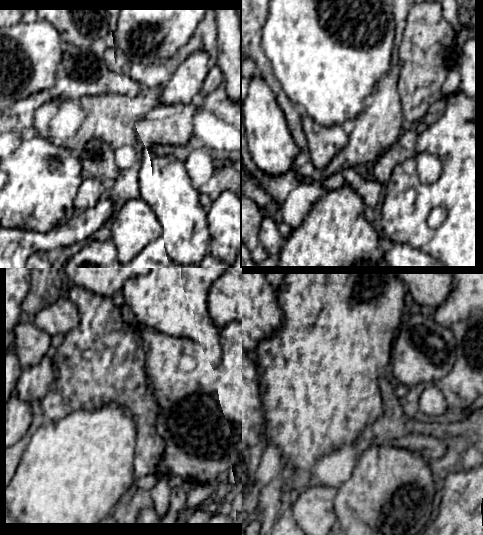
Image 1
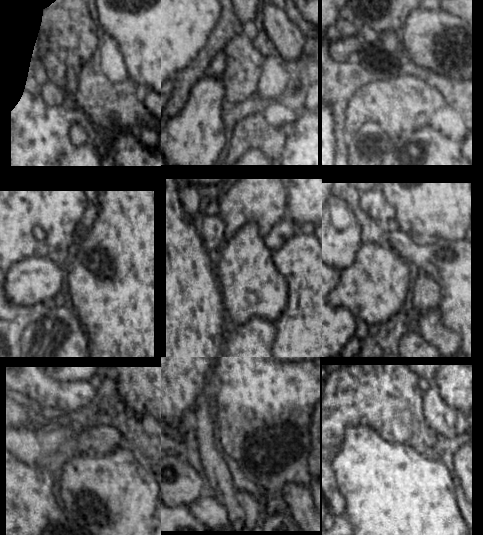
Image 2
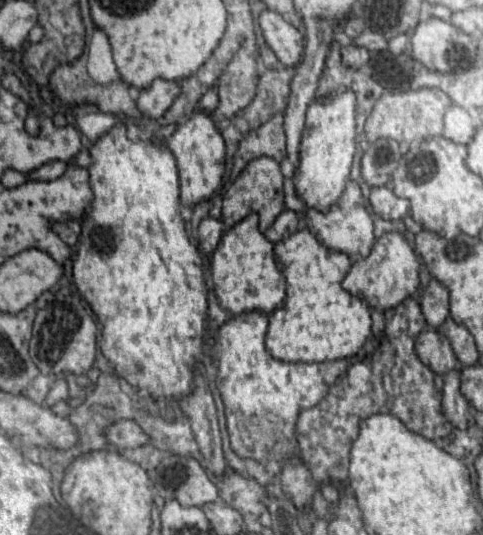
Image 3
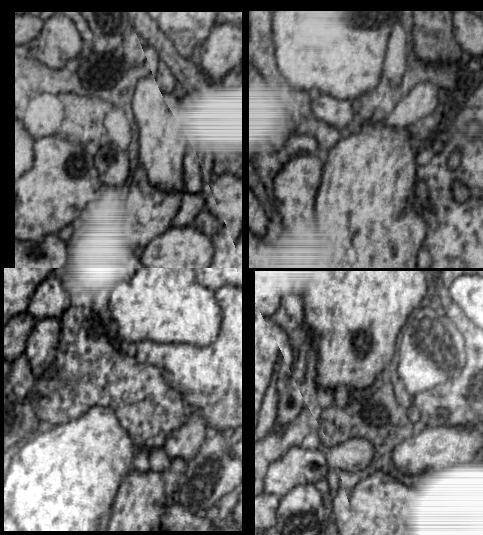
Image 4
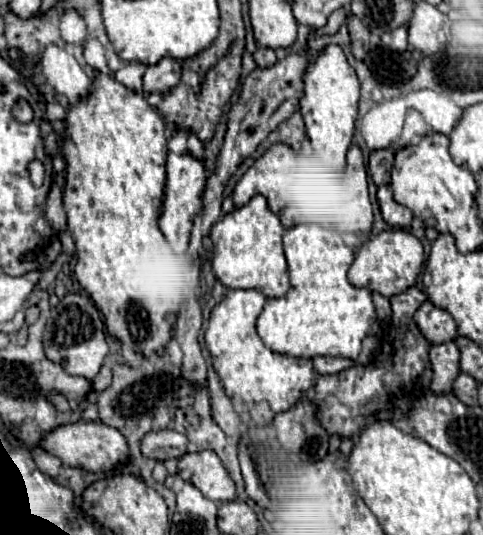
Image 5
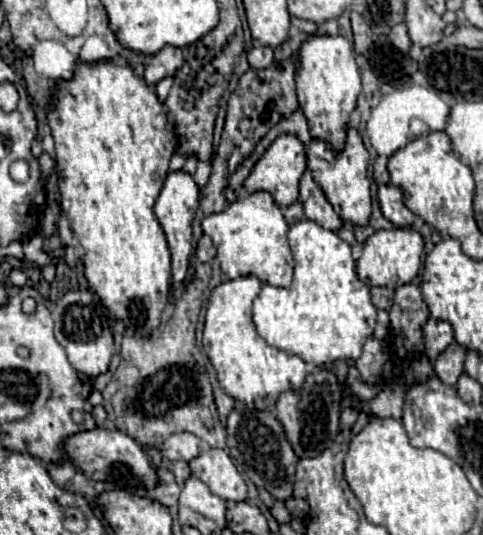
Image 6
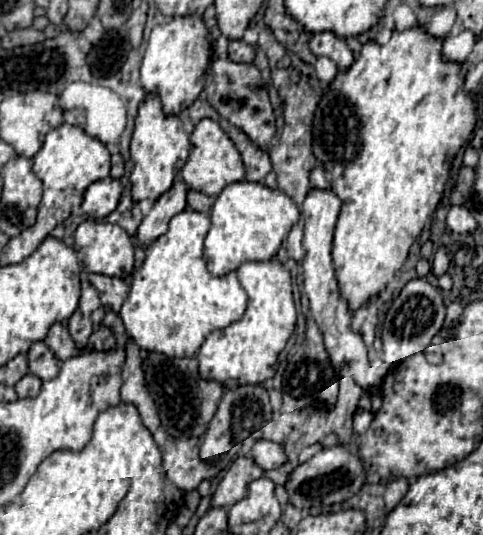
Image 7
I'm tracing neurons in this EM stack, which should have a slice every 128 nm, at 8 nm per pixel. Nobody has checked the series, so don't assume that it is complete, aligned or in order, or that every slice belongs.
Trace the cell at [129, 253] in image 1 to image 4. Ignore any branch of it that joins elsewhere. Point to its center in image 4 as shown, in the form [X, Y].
[147, 212]

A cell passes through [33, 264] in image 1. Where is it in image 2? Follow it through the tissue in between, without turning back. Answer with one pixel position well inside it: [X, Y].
[426, 296]

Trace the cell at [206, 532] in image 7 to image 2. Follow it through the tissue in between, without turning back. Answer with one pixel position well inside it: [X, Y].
[207, 510]

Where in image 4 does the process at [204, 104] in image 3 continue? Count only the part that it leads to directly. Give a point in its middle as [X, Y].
[298, 143]

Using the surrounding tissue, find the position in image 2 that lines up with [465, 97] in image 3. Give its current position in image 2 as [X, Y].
[453, 83]

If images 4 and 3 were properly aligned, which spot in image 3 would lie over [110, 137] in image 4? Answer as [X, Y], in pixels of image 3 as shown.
[382, 136]

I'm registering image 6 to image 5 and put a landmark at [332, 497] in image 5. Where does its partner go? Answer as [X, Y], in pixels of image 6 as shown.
[332, 497]

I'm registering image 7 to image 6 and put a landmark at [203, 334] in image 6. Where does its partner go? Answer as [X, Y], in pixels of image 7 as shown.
[295, 328]

